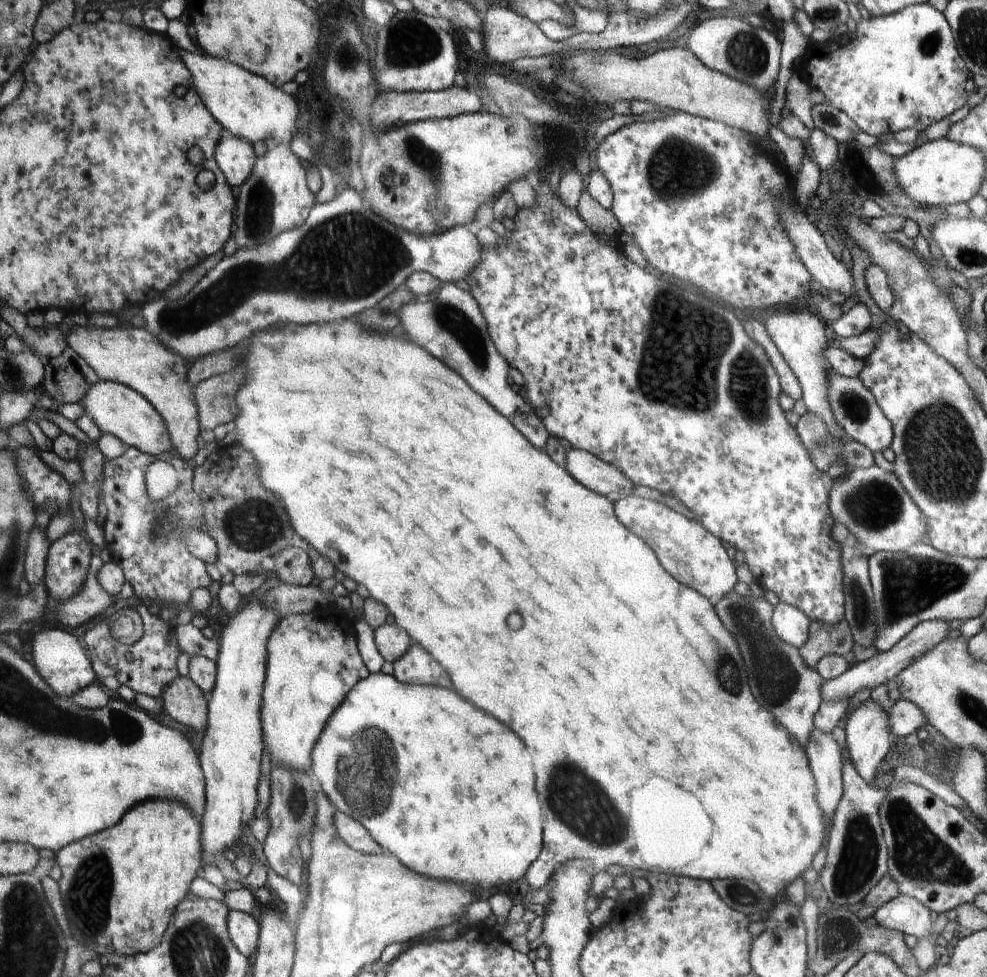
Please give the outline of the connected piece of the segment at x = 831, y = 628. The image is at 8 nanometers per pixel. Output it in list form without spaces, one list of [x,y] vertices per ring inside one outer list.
[[[842,618],[836,625],[812,620],[807,641],[799,648],[799,652],[804,662],[815,669],[823,656],[848,656],[853,649],[852,632],[845,618]]]

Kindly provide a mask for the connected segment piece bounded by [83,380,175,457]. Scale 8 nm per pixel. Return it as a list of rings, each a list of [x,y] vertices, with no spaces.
[[[101,380],[90,388],[90,392],[88,392],[88,396],[86,396],[86,400],[83,400],[83,402],[89,415],[103,433],[116,435],[124,444],[128,444],[128,447],[136,447],[145,453],[158,455],[159,457],[168,454],[175,447],[171,430],[163,414],[160,414],[160,411],[148,398],[141,392],[134,390],[131,386],[126,386],[126,384],[121,382]]]

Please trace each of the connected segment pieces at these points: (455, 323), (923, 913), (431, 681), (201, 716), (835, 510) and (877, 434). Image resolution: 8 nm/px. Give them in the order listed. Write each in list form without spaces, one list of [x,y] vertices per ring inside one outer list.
[[[443,283],[435,299],[426,301],[417,298],[416,302],[402,306],[398,316],[404,326],[402,336],[406,336],[406,340],[410,338],[410,342],[424,347],[424,350],[460,374],[472,390],[484,396],[490,406],[508,418],[532,446],[538,450],[546,448],[550,434],[525,395],[512,389],[509,375],[511,365],[498,354],[480,307],[468,291],[452,283]]]
[[[899,894],[877,908],[873,917],[882,928],[898,930],[902,934],[912,934],[922,940],[932,935],[930,910],[920,900]]]
[[[412,643],[403,658],[393,662],[393,675],[407,684],[437,686],[450,689],[448,672],[420,644]]]
[[[180,675],[170,682],[164,690],[163,701],[164,709],[178,722],[206,731],[210,722],[209,696],[192,677]]]
[[[846,467],[846,474],[831,480],[827,487],[832,520],[848,528],[868,558],[880,551],[906,552],[928,533],[927,515],[904,490],[899,477],[881,467]]]
[[[832,374],[830,376],[830,390],[828,390],[828,400],[836,418],[836,424],[843,430],[843,434],[850,439],[856,440],[860,444],[869,448],[873,453],[886,450],[894,440],[894,427],[890,419],[880,410],[879,403],[875,396],[864,382],[860,382],[859,377],[846,378],[842,374]]]

